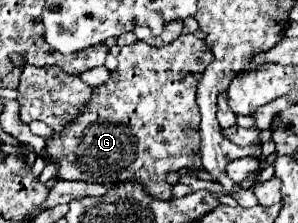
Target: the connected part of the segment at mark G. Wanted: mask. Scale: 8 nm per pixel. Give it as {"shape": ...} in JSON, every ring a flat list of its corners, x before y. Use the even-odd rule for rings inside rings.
{"shape":[[182,34,180,38,176,38,176,42,170,42,170,44,164,44,160,48,154,48,146,42,134,42,130,46,122,46,120,54,118,54,118,68,112,72,112,78,98,86,94,92,94,100,84,108,82,116,70,124,66,130,62,130,60,134,54,132,54,138,52,140,46,140,46,152,52,156,52,160,56,160,60,164,60,170,58,170,58,178,62,180,84,180,84,182,100,182,100,184,108,184,108,182,126,182,126,180,136,180,144,186,144,190,148,194,152,194,154,198,158,200,170,200,170,194,172,194,172,186,166,182,166,174,172,172,172,170,178,170,178,168,190,168,190,170,204,170,202,166,202,154,200,154,200,114,198,114,198,104,196,104,196,86,198,86,198,80,206,68,206,64,212,60,212,56,208,54,208,50,204,48,204,42,200,38,196,38,194,34]]}

